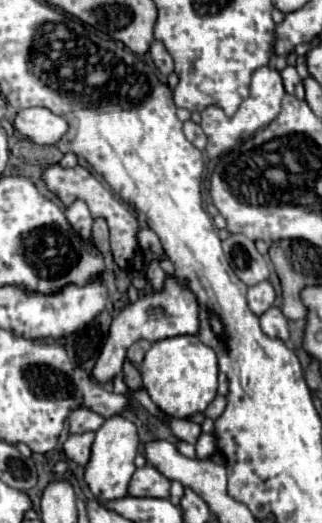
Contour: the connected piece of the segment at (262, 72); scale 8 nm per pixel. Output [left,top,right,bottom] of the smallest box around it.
[201,65,285,159]

